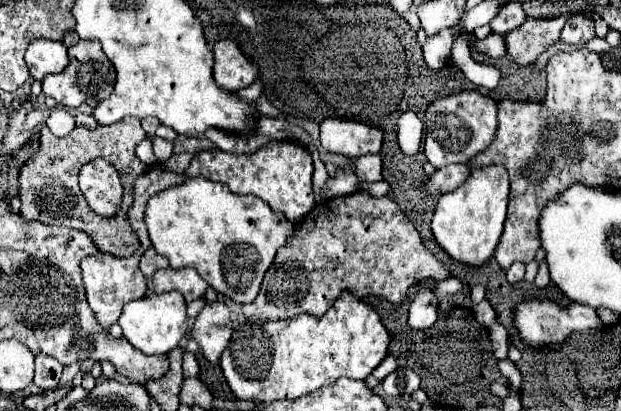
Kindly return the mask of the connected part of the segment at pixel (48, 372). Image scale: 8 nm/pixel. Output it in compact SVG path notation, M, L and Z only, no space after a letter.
M37 355L35 357L35 379L33 379L33 383L41 391L55 389L59 383L61 371L63 371L63 365L59 365L57 359L47 357L47 355Z

